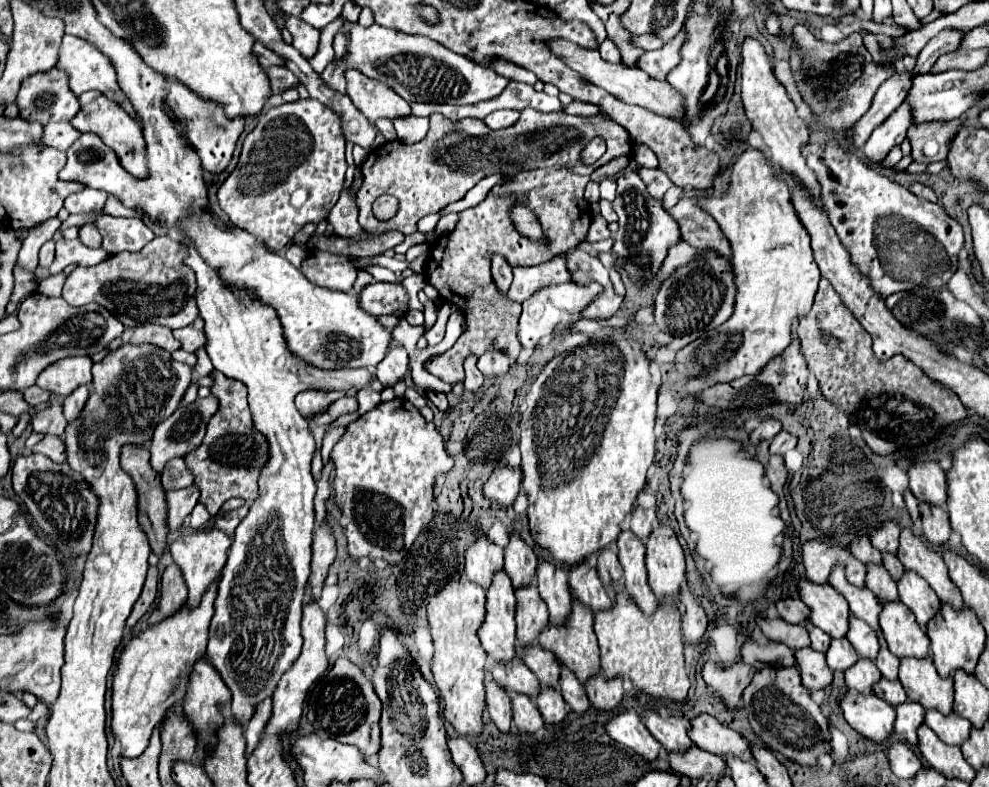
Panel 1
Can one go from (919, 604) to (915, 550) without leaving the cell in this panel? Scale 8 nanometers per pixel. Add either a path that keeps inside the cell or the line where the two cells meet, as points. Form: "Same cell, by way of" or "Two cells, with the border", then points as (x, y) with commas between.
Two cells, with the border (905, 569), (915, 571), (915, 573), (923, 577), (942, 602)

